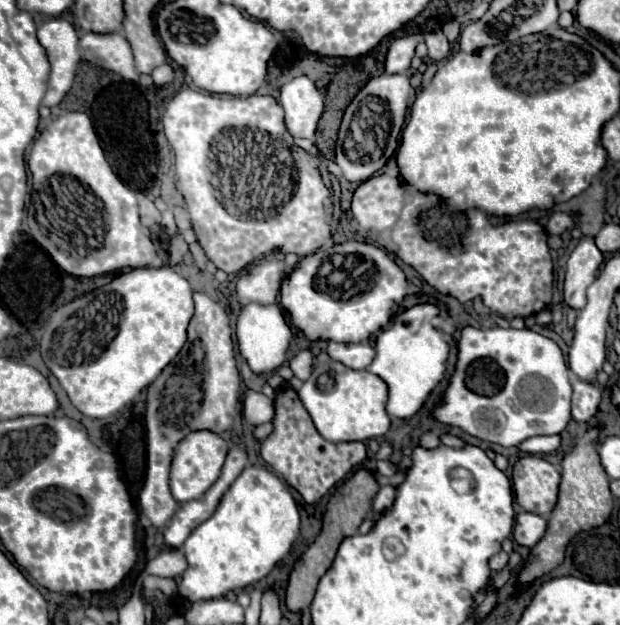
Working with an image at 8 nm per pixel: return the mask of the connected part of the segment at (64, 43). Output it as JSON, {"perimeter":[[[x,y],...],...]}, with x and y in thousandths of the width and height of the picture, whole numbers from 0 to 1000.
{"perimeter":[[[76,30],[60,46],[63,69],[76,78],[79,98],[82,98],[82,123],[79,123],[79,142],[73,149],[69,168],[89,171],[98,165],[98,158],[108,152],[121,130],[124,104],[131,98],[127,72],[124,72],[124,53],[121,43],[105,30]]]}

